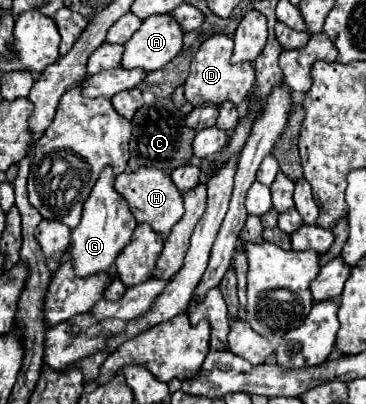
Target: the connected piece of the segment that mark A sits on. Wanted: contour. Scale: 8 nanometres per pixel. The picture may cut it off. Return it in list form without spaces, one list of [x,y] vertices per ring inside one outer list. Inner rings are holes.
[[[149,16],[131,40],[123,44],[121,68],[155,72],[171,62],[183,46],[183,30],[173,16]]]

